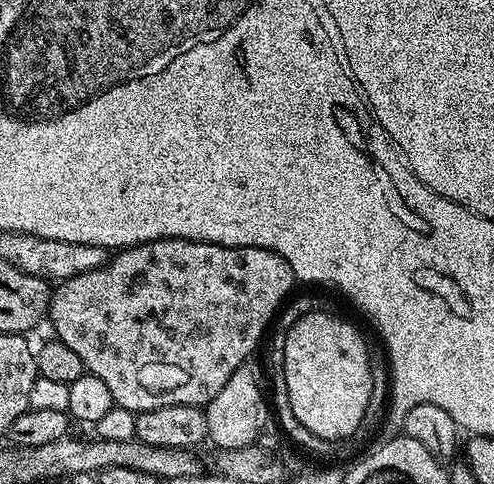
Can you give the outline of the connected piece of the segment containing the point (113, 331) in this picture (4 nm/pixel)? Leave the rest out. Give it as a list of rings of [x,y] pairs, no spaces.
[[[158,239],[152,243],[139,243],[135,247],[120,250],[116,255],[119,255],[116,259],[115,256],[108,258],[104,267],[62,280],[52,290],[49,323],[51,319],[51,327],[55,330],[52,331],[54,338],[69,345],[69,349],[73,349],[77,357],[81,357],[84,372],[101,377],[101,382],[109,388],[109,393],[113,393],[115,406],[124,407],[136,413],[169,405],[203,407],[210,399],[217,397],[225,381],[229,381],[229,377],[233,377],[236,369],[252,358],[251,354],[254,353],[255,346],[259,342],[260,344],[264,342],[265,332],[272,326],[285,300],[292,294],[291,286],[296,286],[297,283],[293,269],[289,269],[289,265],[281,256],[256,247],[226,247],[216,243],[194,243],[188,239]]]

